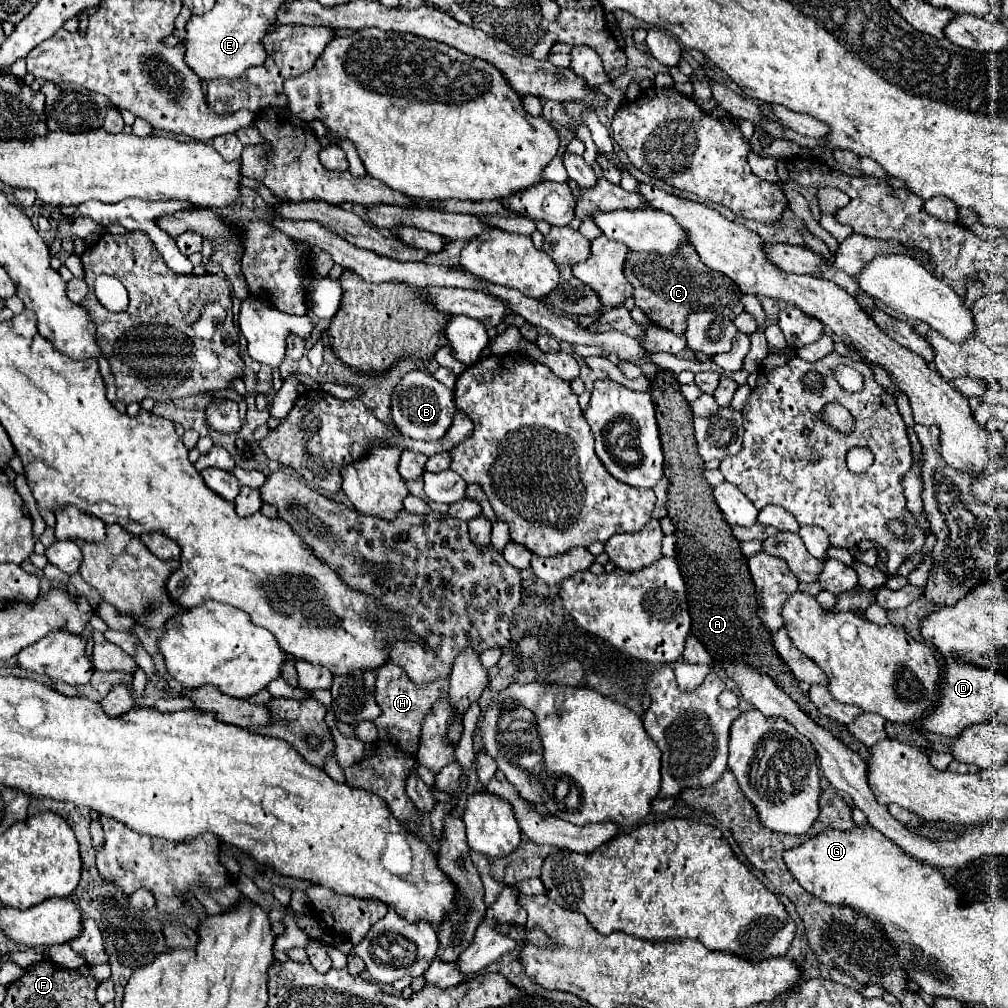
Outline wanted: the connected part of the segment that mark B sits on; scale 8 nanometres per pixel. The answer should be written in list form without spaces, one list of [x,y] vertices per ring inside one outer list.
[[[410,371],[406,373],[400,383],[394,387],[390,395],[392,403],[392,421],[404,437],[422,439],[422,441],[438,441],[452,425],[452,415],[456,411],[454,393],[436,381],[426,371]]]

